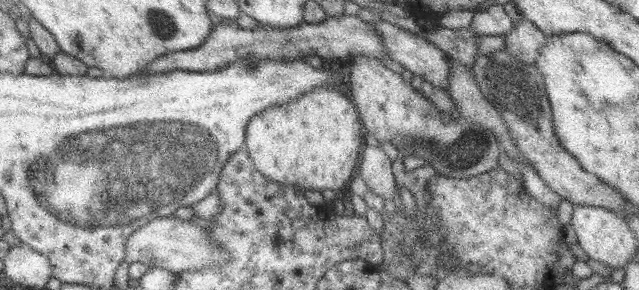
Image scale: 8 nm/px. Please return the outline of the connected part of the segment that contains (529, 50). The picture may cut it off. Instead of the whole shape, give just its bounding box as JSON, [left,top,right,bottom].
[504,17,545,65]

